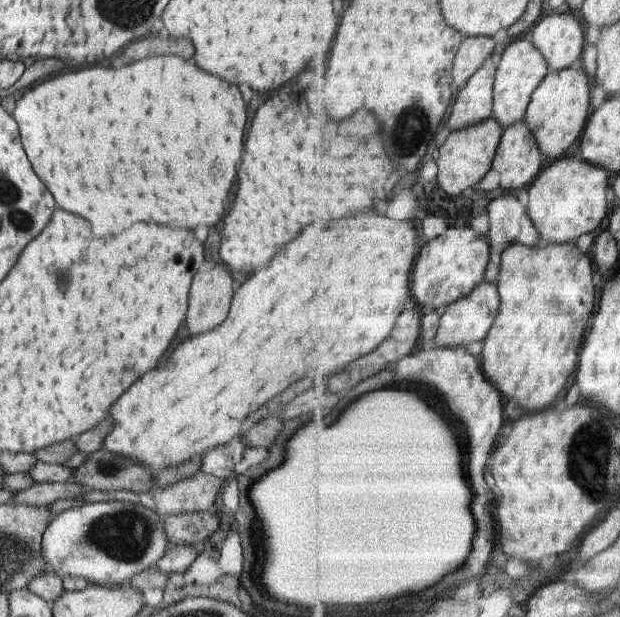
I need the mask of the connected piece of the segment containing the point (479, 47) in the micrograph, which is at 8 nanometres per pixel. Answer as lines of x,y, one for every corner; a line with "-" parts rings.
481,35
468,37
460,48
456,59
455,78
461,87
465,86
472,76
475,76
489,58
497,52
499,37

